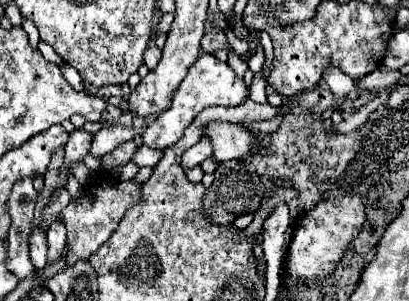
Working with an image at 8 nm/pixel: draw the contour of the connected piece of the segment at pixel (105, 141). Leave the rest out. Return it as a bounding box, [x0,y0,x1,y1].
[90,116,146,158]

